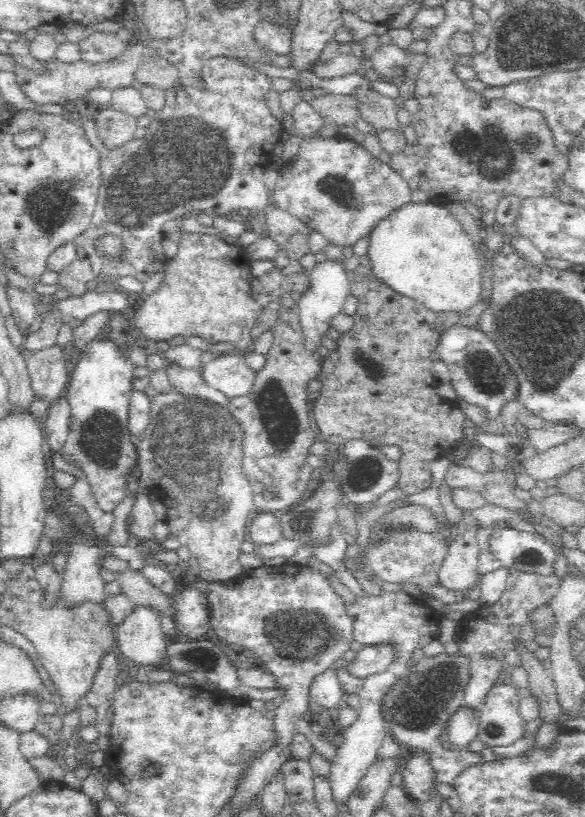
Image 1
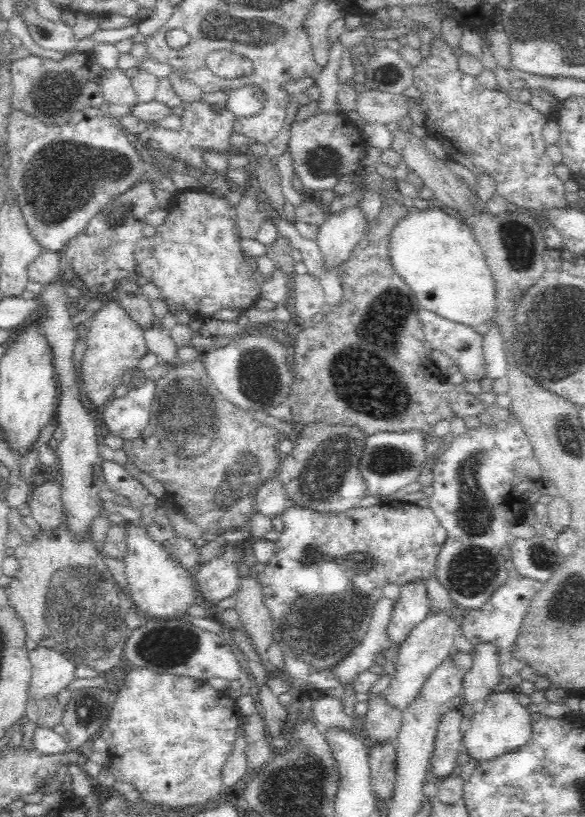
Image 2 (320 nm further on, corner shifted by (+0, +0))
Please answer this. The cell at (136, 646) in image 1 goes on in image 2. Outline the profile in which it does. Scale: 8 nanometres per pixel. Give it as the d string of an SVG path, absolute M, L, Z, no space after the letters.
M124 523L128 533L128 554L125 573L131 587L128 596L133 600L134 609L143 621L165 621L184 619L187 610L194 605L194 579L188 571L178 567L164 549L160 549L146 537L146 531L134 523Z

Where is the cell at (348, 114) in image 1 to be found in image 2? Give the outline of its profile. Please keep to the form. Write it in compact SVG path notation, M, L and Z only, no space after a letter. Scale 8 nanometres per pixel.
M365 88L364 92L356 92L354 111L364 123L380 123L387 125L406 119L410 110L410 100L403 95L394 95L380 90Z

